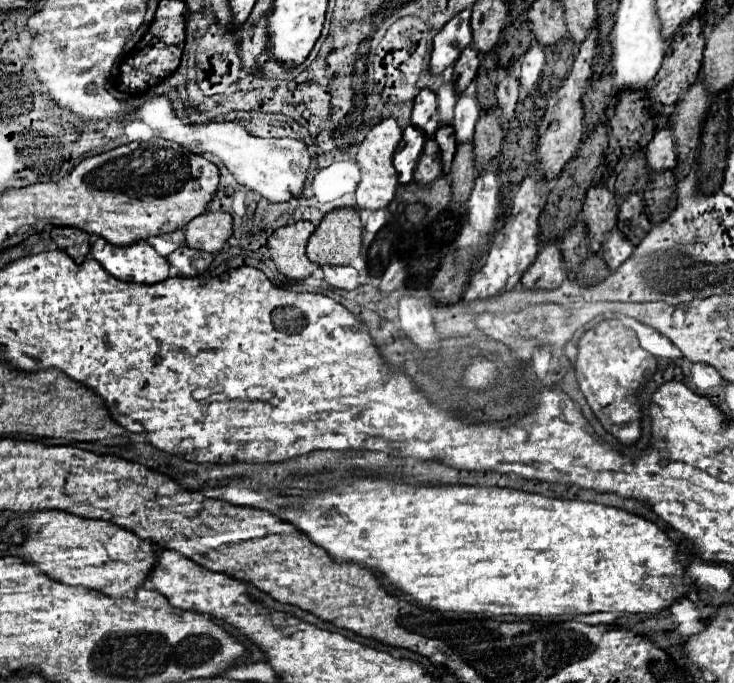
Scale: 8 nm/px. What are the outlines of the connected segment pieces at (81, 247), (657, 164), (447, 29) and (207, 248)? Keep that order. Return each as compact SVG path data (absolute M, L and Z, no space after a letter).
M57 226L51 230L51 240L61 250L65 250L77 264L81 264L87 258L89 248L91 248L89 234L79 230L79 228L59 228Z
M669 124L655 132L653 140L645 148L645 156L653 170L671 170L677 166L677 152Z
M465 8L457 16L453 16L433 38L433 54L431 54L431 72L441 74L447 66L455 64L465 46L471 44L471 28L469 28L471 10Z
M205 212L185 226L185 240L189 248L203 252L219 252L233 236L233 218L227 212Z

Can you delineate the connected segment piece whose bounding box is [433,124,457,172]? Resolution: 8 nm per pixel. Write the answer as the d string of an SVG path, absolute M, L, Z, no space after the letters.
M445 124L441 126L435 136L433 136L441 148L441 158L443 158L443 172L449 172L451 168L451 160L453 160L453 154L455 154L455 148L457 148L457 140L455 140L455 134L453 134L453 126L451 124Z

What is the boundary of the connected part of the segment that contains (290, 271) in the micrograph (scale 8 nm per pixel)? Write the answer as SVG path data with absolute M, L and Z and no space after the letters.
M299 220L295 224L277 228L269 242L267 248L271 252L271 260L275 262L277 270L291 278L291 280L303 280L311 276L311 272L317 268L317 264L309 262L305 248L307 240L313 234L315 226L307 220Z

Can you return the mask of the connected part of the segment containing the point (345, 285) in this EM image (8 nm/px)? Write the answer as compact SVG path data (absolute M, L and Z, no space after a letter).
M323 266L325 282L333 288L355 290L359 288L359 272L353 266Z

